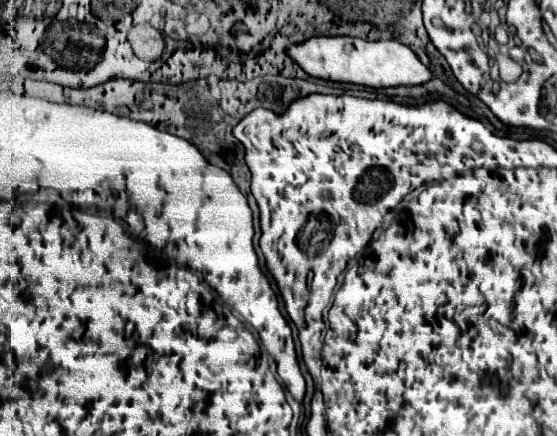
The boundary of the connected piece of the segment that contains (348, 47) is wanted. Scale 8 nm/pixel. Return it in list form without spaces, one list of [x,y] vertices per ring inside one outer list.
[[[313,36],[301,44],[293,44],[285,50],[285,54],[297,62],[309,76],[335,80],[335,82],[351,82],[363,86],[411,86],[423,84],[431,80],[431,72],[421,64],[421,60],[401,42],[369,42],[353,36]]]

